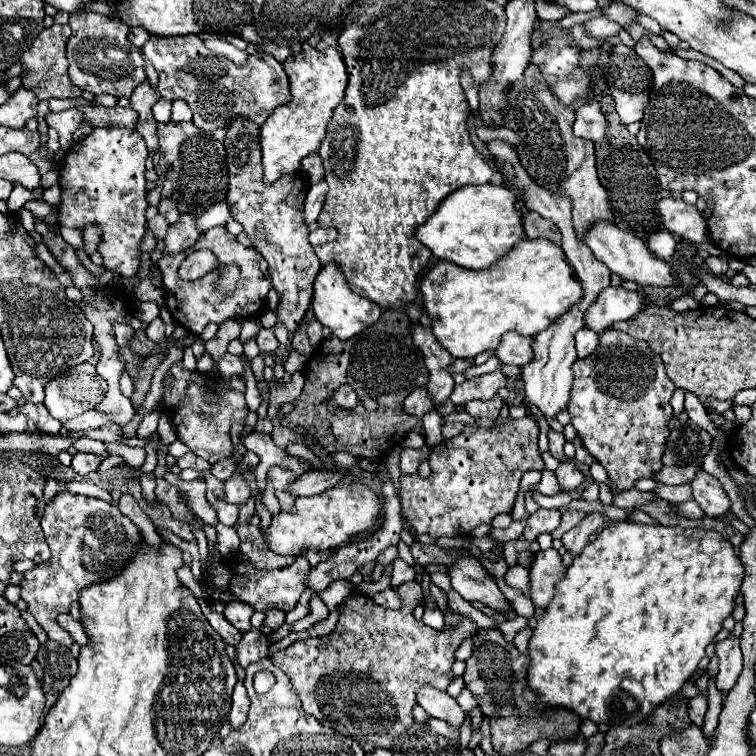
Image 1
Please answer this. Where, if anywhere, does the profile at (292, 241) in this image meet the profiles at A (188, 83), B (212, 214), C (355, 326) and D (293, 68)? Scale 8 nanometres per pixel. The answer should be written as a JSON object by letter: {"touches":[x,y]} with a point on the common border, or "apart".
{"A":{"touches":[245,119]},"B":{"touches":[228,208]},"C":{"touches":[313,285]},"D":{"touches":[261,163]}}

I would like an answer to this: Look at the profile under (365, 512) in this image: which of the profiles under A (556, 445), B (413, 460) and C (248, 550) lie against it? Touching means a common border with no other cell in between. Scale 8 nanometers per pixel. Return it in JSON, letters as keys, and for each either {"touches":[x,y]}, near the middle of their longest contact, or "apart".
{"A":"apart","B":"apart","C":{"touches":[272,551]}}

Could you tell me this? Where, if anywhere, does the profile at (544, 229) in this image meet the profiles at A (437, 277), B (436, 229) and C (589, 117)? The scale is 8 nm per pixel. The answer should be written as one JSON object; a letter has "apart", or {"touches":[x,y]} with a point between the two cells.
{"A":{"touches":[543,238]},"B":{"touches":[523,227]},"C":"apart"}

